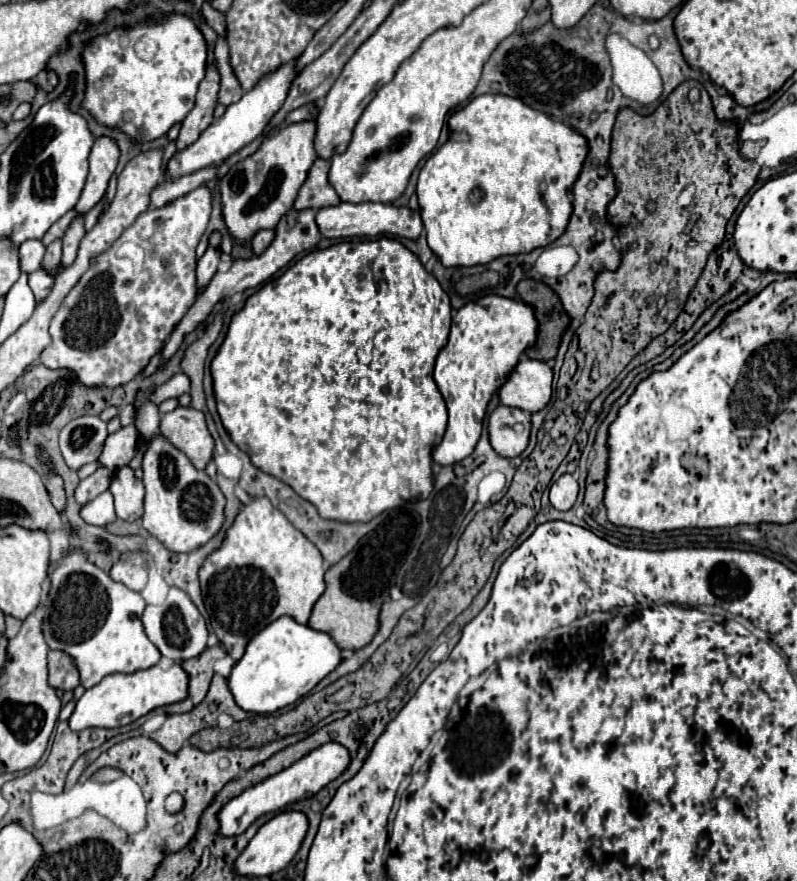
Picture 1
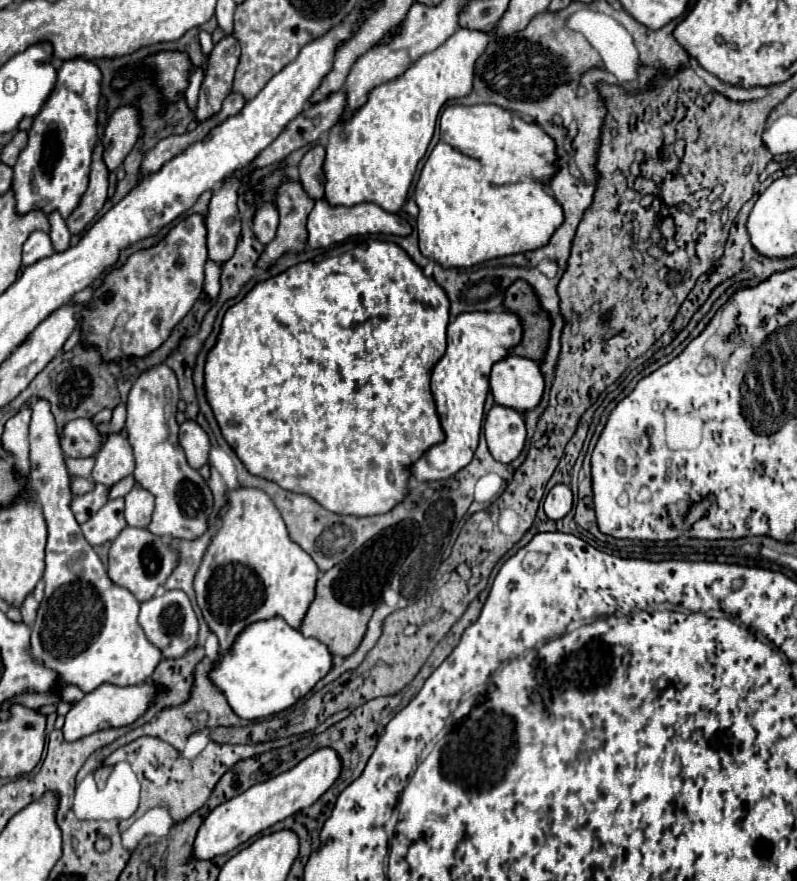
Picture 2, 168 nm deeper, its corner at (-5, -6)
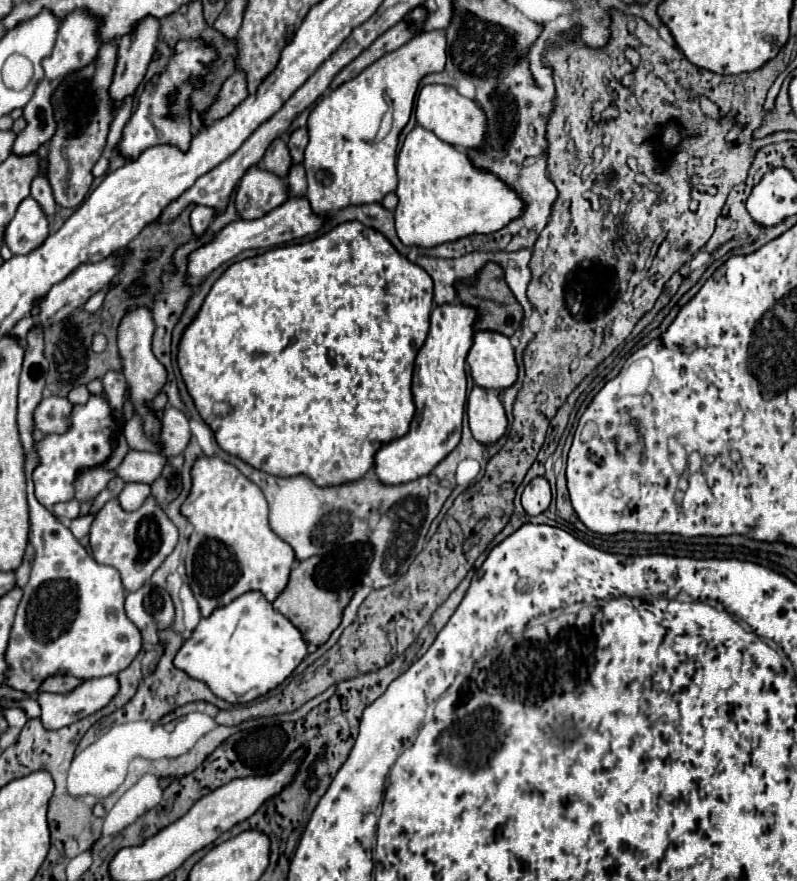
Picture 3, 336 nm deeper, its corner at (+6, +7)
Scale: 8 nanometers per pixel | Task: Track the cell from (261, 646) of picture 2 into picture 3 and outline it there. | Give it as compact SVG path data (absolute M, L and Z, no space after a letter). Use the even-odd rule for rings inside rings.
M251 590L227 606L219 606L211 616L201 618L177 654L193 654L193 666L189 666L189 670L193 670L193 678L205 682L215 696L231 704L245 704L277 688L307 656L307 644L301 638L301 632L281 612L277 612L261 592Z

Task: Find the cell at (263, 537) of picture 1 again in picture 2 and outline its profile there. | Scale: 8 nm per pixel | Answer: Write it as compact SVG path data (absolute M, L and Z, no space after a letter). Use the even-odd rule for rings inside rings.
M242 487L228 493L228 503L230 509L222 517L222 529L212 539L194 579L198 605L210 631L218 637L222 653L228 653L232 649L236 635L240 635L244 627L264 619L282 617L290 627L298 629L312 599L316 599L316 581L320 575L320 569L316 567L314 559L290 539L280 511L264 491Z

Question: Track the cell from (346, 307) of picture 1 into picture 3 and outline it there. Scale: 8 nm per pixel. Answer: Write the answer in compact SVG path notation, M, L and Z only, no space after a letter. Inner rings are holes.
M357 220L343 222L313 240L271 248L265 254L231 264L209 290L197 316L183 330L183 336L179 340L177 364L185 380L187 392L195 402L197 412L215 432L215 440L225 452L273 476L303 474L311 478L317 486L337 486L341 482L359 480L365 472L373 468L373 456L383 444L407 434L411 418L415 414L415 404L411 394L413 360L429 332L431 304L433 304L433 280L429 278L429 274L425 274L421 266L401 256L381 232L367 228ZM215 402L227 402L231 406L231 412L227 416L217 416L213 412Z

